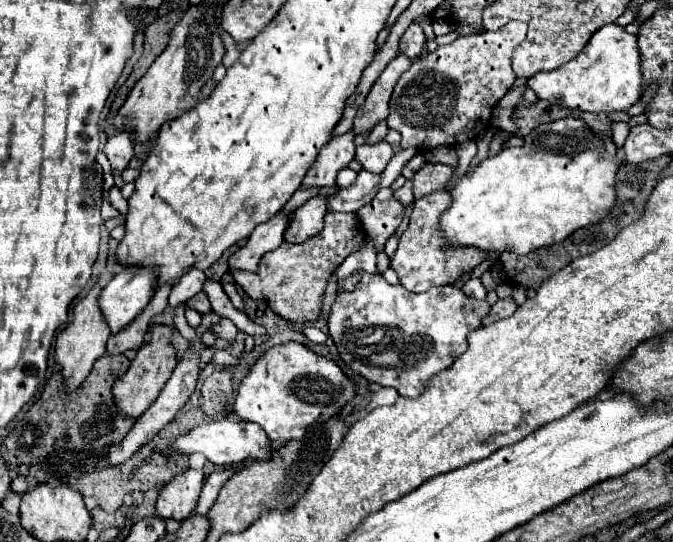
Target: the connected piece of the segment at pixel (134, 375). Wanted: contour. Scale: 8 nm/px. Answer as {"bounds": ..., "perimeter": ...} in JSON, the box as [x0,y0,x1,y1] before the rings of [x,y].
{"bounds":[112,326,176,420],"perimeter":[[[154,326],[150,330],[150,334],[152,334],[150,344],[146,344],[138,350],[128,372],[124,376],[120,376],[112,388],[112,392],[116,396],[116,404],[120,404],[120,410],[126,416],[132,416],[134,420],[154,404],[156,396],[160,394],[160,388],[164,388],[164,384],[168,382],[168,376],[172,374],[172,368],[176,366],[176,350],[170,346],[172,344],[172,328],[170,326]]]}

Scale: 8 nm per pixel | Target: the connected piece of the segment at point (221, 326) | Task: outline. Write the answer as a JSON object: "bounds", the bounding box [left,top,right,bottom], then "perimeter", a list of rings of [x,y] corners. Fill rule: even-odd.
{"bounds":[210,318,238,340],"perimeter":[[[222,318],[220,322],[216,322],[212,328],[210,328],[218,338],[224,338],[224,340],[234,340],[234,336],[238,334],[238,328],[234,326],[234,322]]]}

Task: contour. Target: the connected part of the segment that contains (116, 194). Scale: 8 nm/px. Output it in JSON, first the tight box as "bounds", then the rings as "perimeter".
{"bounds":[108,186,128,214],"perimeter":[[[114,186],[114,188],[110,188],[110,192],[108,192],[108,202],[120,212],[120,214],[126,214],[128,212],[128,202],[122,198],[122,194],[120,194],[120,190]]]}

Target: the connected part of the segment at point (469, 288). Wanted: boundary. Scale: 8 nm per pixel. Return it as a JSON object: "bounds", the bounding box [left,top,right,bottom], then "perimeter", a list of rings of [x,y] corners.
{"bounds":[462,278,486,300],"perimeter":[[[470,278],[464,286],[462,286],[462,292],[466,296],[472,296],[472,298],[478,298],[478,300],[484,300],[486,298],[486,288],[482,286],[482,282],[478,278]]]}

